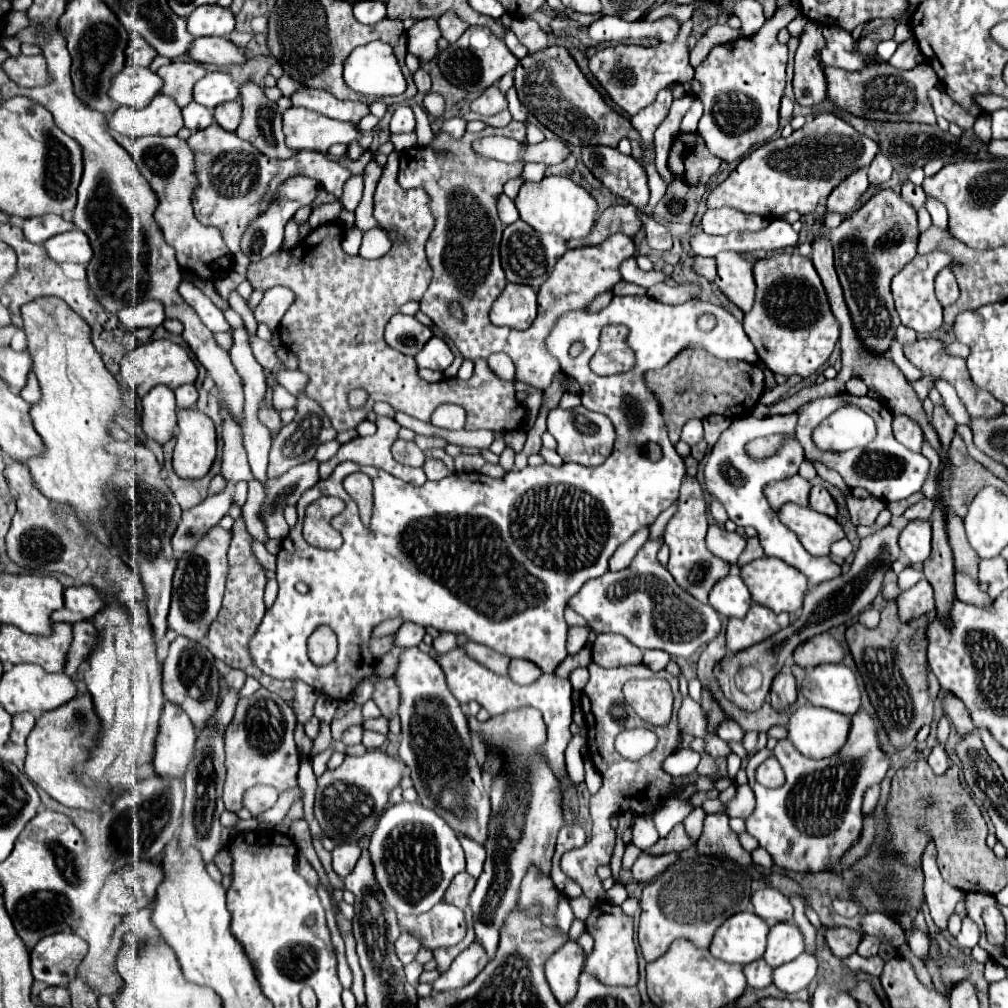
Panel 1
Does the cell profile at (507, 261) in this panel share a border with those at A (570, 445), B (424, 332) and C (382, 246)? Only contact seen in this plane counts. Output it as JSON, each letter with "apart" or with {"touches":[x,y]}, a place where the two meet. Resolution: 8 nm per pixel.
{"A":"apart","B":"apart","C":"apart"}

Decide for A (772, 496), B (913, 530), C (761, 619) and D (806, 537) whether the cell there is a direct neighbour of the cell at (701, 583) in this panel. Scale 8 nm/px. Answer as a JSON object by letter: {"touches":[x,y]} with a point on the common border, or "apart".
{"A":"apart","B":"apart","C":"apart","D":"apart"}

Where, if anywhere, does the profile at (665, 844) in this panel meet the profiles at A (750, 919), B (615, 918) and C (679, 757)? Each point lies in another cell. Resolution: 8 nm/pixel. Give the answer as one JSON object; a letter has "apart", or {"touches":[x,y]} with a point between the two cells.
{"A":"apart","B":"apart","C":"apart"}

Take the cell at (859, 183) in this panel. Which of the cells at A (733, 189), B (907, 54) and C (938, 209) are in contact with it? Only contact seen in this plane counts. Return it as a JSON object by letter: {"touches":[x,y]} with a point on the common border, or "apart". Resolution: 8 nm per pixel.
{"A":{"touches":[843,180]},"B":"apart","C":"apart"}

